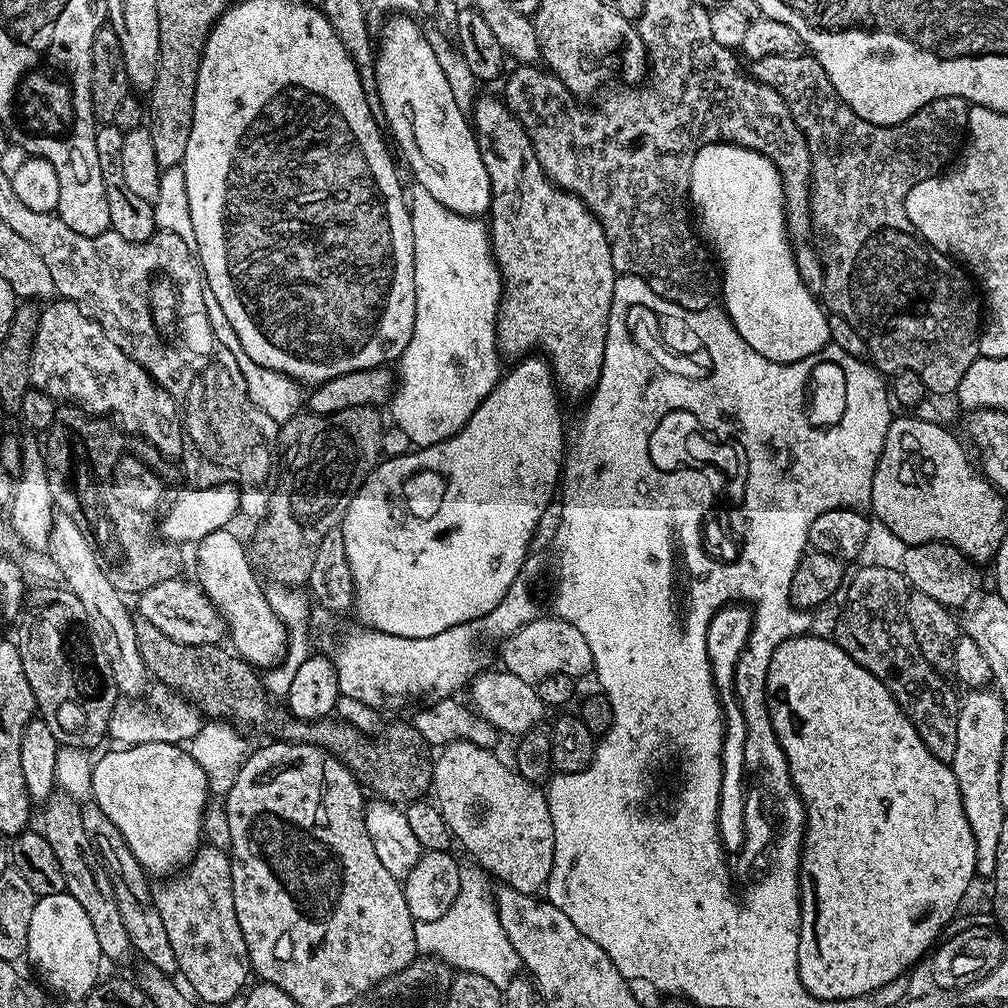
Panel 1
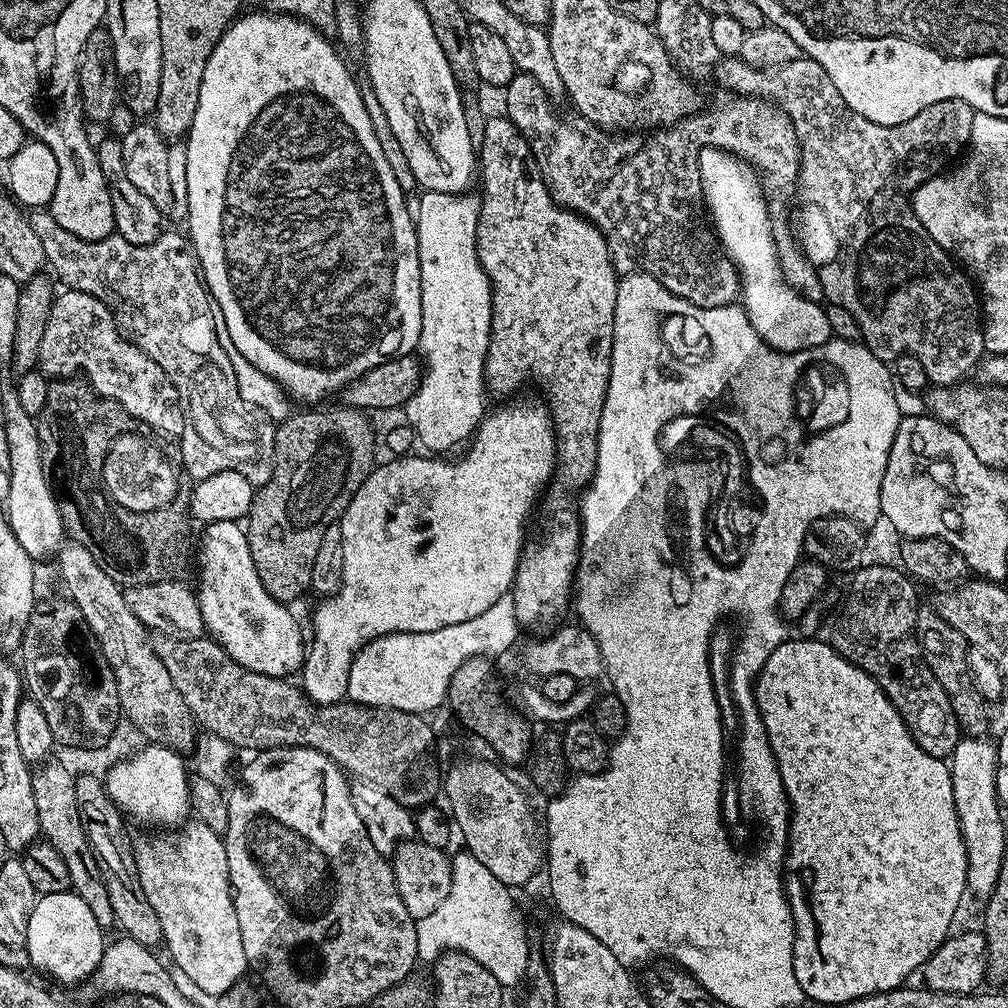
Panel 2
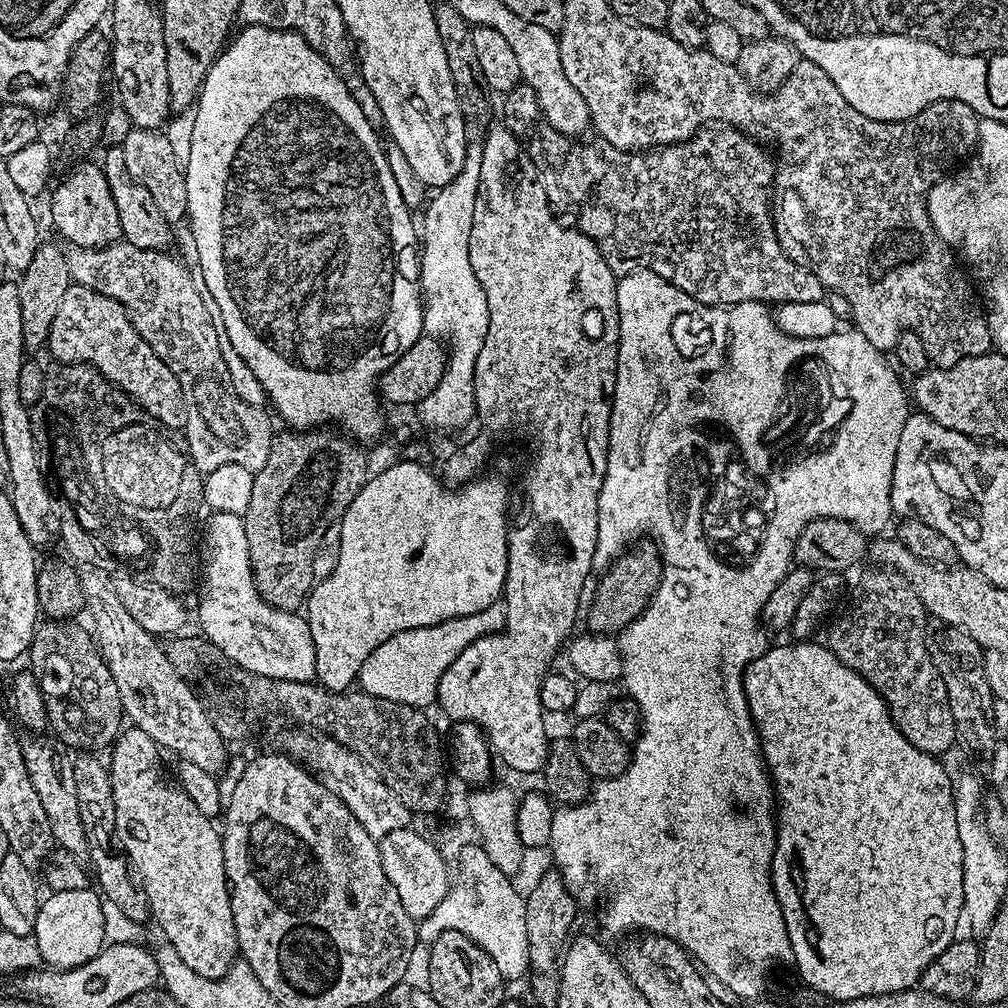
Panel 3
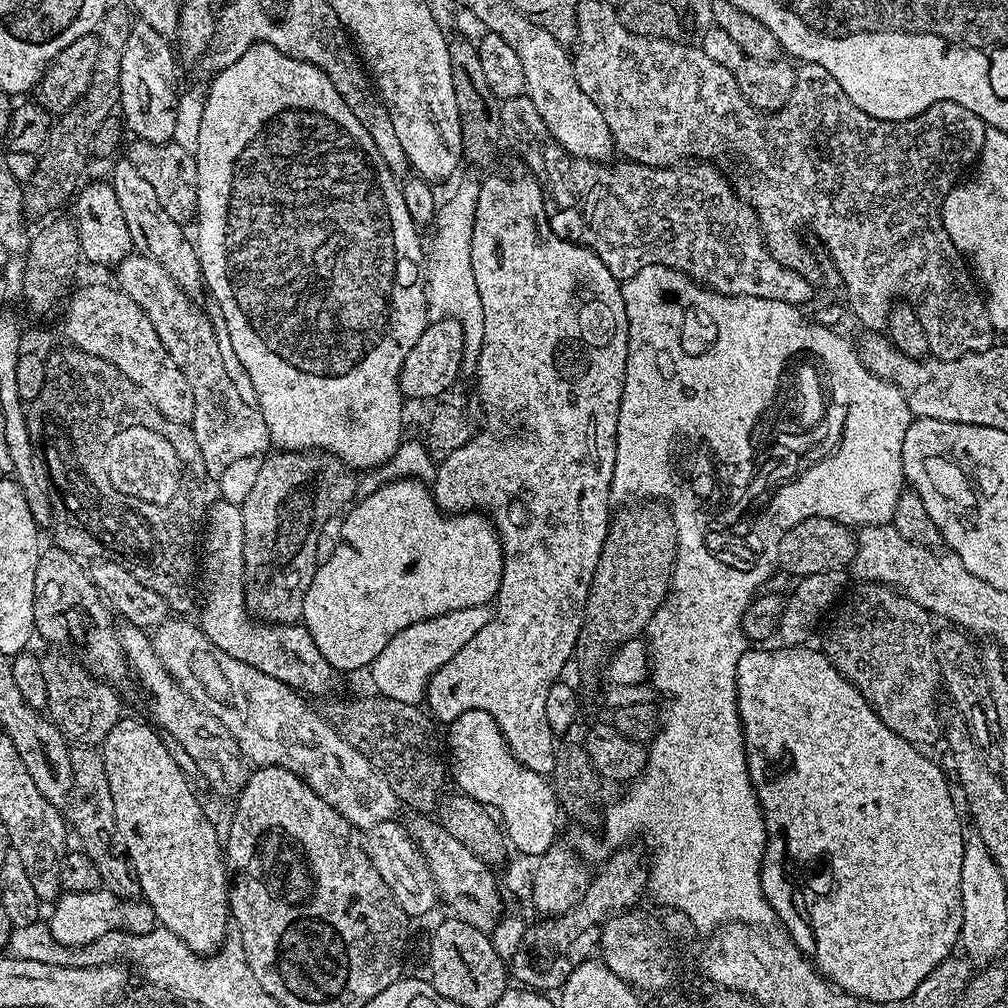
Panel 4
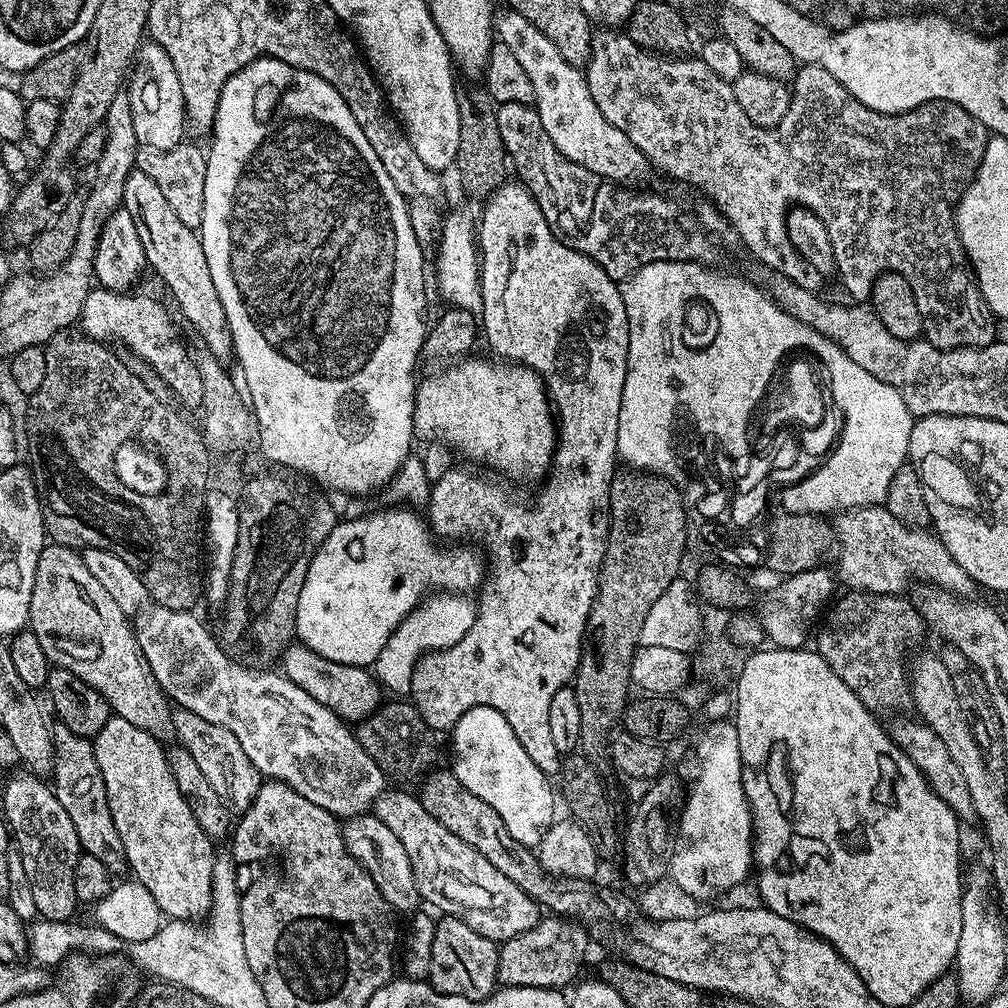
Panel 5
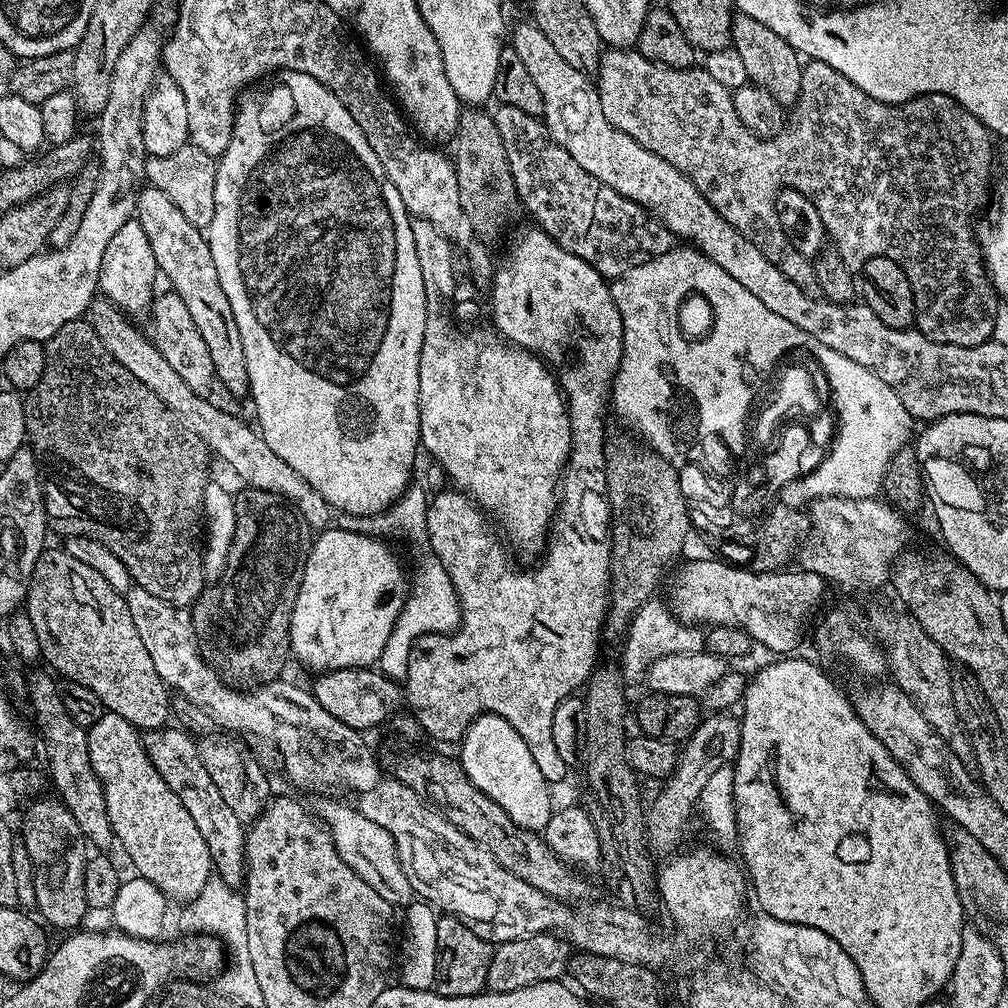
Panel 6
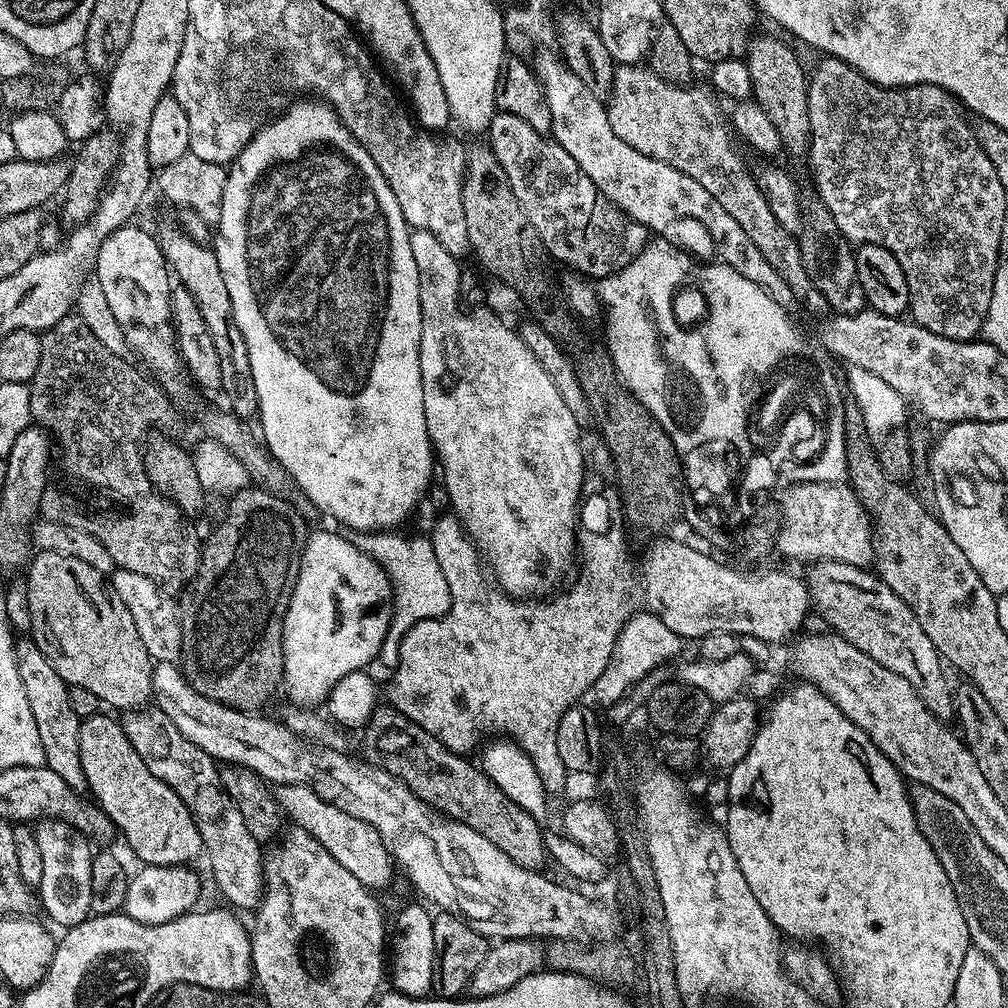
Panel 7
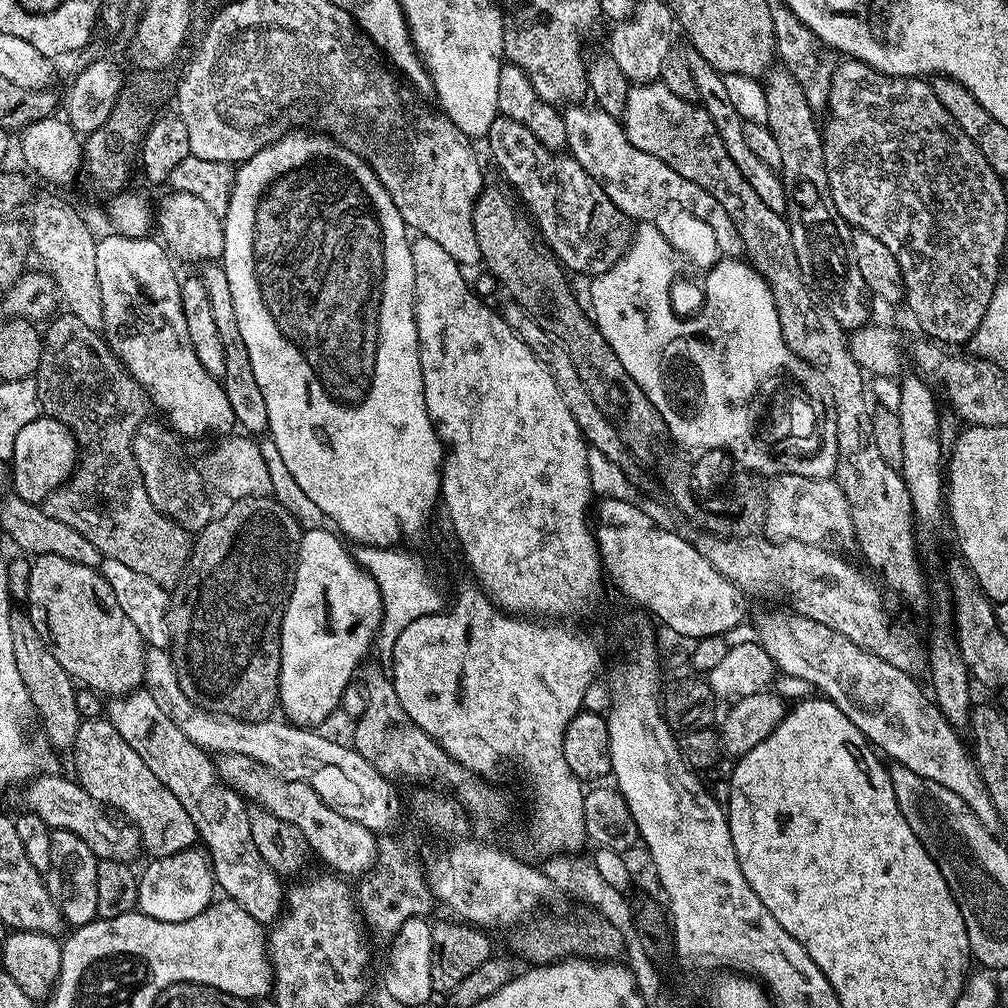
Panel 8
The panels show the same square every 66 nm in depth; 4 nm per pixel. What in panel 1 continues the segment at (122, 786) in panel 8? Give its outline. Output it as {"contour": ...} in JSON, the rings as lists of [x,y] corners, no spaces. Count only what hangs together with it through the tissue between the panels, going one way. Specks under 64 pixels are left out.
{"contour":[[[201,847],[187,868],[165,879],[161,883],[164,885],[157,887],[154,892],[158,914],[166,926],[170,947],[174,949],[179,975],[182,974],[188,979],[187,987],[194,993],[197,1001],[205,1000],[206,1003],[216,1006],[223,1006],[226,1002],[237,999],[245,991],[244,983],[247,982],[248,976],[250,977],[246,938],[242,938],[242,926],[238,926],[238,914],[234,914],[232,865],[229,853],[217,848]]]}

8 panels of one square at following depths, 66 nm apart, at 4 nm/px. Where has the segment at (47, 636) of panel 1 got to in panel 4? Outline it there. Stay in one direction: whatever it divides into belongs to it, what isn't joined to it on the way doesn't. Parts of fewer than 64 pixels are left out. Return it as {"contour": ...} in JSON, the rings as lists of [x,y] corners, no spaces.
{"contour":[[[52,650],[49,656],[40,656],[42,678],[46,678],[46,698],[48,699],[47,715],[52,723],[60,727],[60,732],[72,742],[80,746],[103,745],[106,734],[114,730],[114,726],[122,719],[120,712],[120,696],[115,692],[113,685],[107,680],[99,680],[93,672],[84,667],[75,655],[67,656],[67,651]]]}

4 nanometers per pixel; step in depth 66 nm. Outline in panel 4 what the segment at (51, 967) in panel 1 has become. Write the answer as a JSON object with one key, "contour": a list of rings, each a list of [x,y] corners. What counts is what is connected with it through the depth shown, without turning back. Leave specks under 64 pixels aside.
{"contour":[[[107,890],[64,892],[55,901],[54,907],[56,909],[52,912],[52,920],[50,919],[52,937],[57,944],[63,944],[65,948],[80,948],[84,944],[102,938],[102,934],[117,930],[146,934],[158,924],[154,910],[143,899],[121,900],[120,897]]]}

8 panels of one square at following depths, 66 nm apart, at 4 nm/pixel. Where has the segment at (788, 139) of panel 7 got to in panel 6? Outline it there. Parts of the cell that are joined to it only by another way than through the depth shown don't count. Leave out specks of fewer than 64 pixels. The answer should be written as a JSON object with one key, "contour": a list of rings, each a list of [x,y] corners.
{"contour":[[[736,14],[732,18],[730,47],[738,50],[738,55],[741,56],[742,62],[746,66],[746,74],[751,83],[774,94],[774,98],[780,104],[795,105],[802,90],[804,64],[800,53],[792,49],[790,42],[786,42],[786,38],[778,38],[778,34],[774,34],[774,30],[770,30],[770,26],[762,26],[762,22],[757,22],[755,18]]]}

